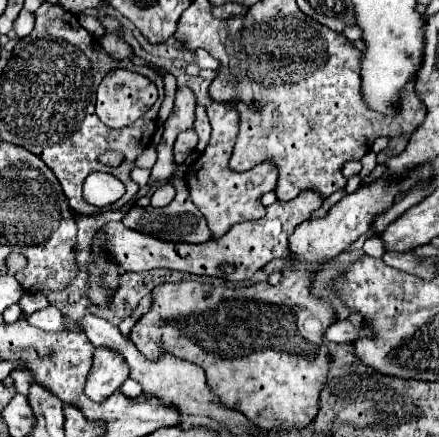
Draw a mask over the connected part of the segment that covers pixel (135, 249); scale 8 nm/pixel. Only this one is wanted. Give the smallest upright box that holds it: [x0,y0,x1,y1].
[105,190,325,282]

